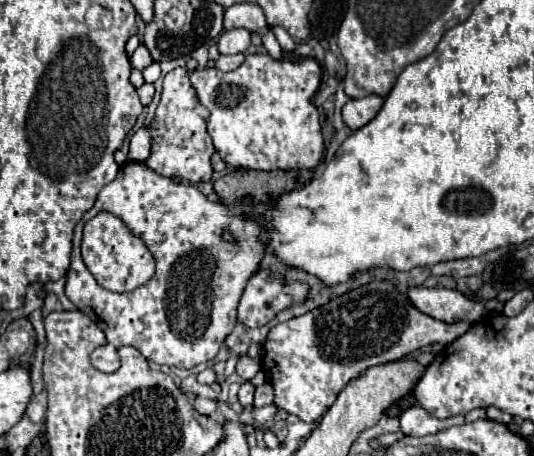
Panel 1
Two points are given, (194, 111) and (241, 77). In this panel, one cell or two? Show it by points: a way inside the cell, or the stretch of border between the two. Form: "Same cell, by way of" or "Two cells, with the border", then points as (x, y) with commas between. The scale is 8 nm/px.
Two cells, with the border (190, 72), (190, 80), (199, 101), (210, 111), (207, 129), (213, 140), (216, 152)

